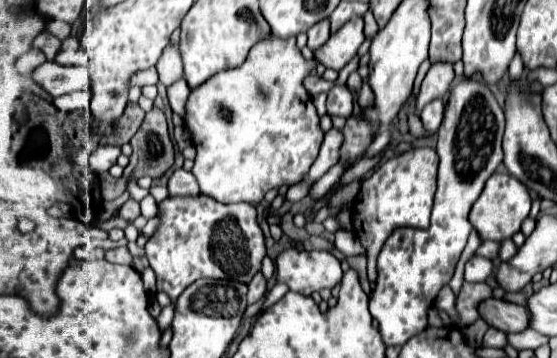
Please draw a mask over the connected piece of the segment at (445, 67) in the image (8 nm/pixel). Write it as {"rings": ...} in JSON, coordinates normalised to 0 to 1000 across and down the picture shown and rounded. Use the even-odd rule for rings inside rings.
{"rings":[[[781,176],[770,187],[759,237],[756,237],[756,260],[749,271],[749,293],[745,293],[745,321],[752,321],[759,310],[759,299],[781,277],[795,277],[803,265],[803,254],[810,249],[813,232],[813,182],[810,176]]]}

